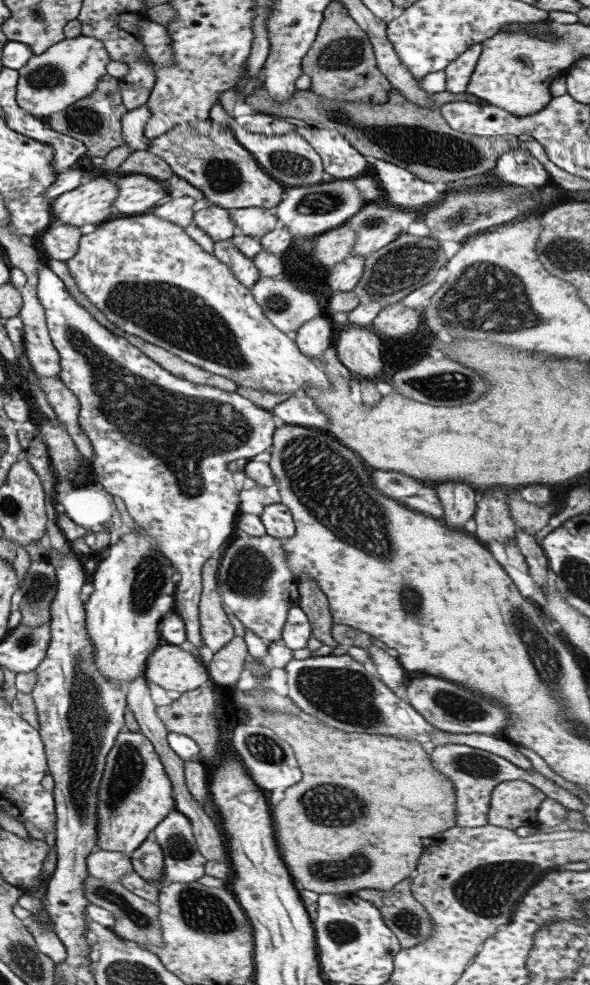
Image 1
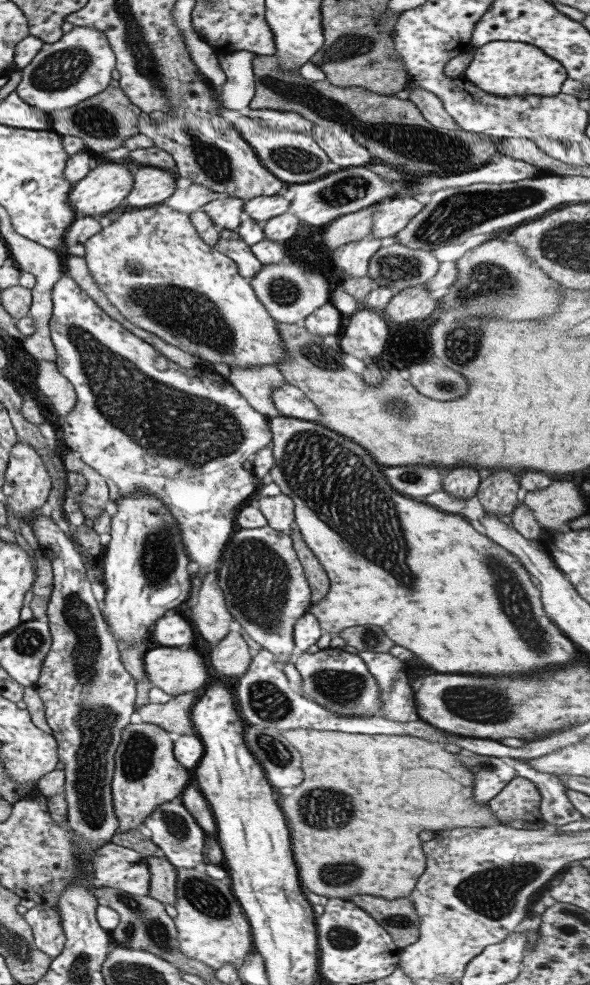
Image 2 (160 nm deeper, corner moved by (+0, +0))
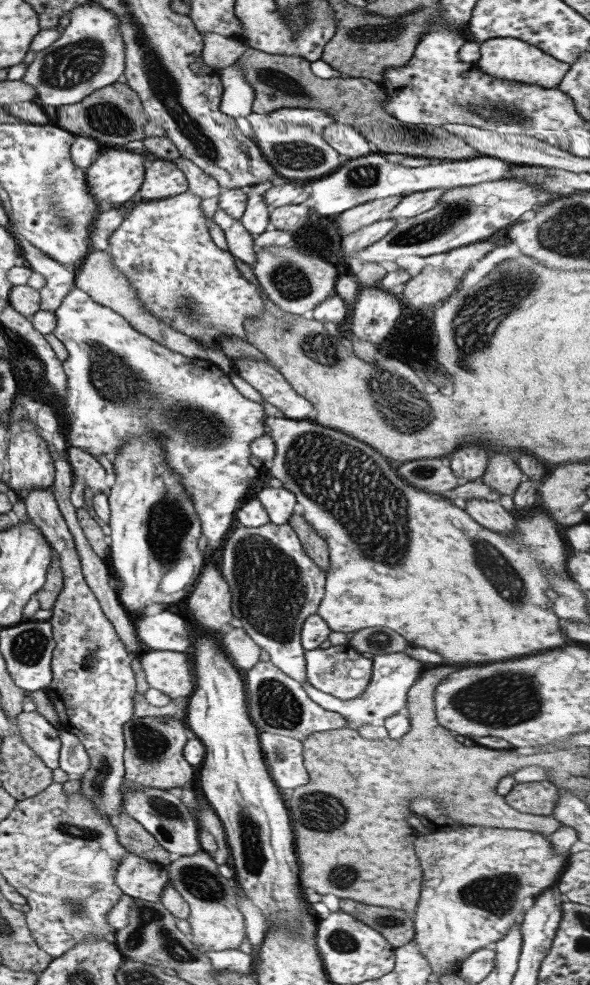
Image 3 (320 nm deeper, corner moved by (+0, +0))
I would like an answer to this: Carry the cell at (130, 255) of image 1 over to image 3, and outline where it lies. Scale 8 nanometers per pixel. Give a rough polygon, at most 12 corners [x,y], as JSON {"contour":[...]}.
{"contour":[[191,192],[105,251],[143,308],[213,349],[262,311]]}

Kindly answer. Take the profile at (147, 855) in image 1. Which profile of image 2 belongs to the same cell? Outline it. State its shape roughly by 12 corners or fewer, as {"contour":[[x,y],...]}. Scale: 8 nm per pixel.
{"contour":[[164,856],[146,857],[147,895],[174,906],[176,869]]}

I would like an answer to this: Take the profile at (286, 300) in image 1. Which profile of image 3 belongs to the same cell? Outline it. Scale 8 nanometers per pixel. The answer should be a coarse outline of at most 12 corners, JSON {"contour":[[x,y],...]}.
{"contour":[[295,244],[256,249],[265,298],[310,315],[336,295],[335,266]]}

